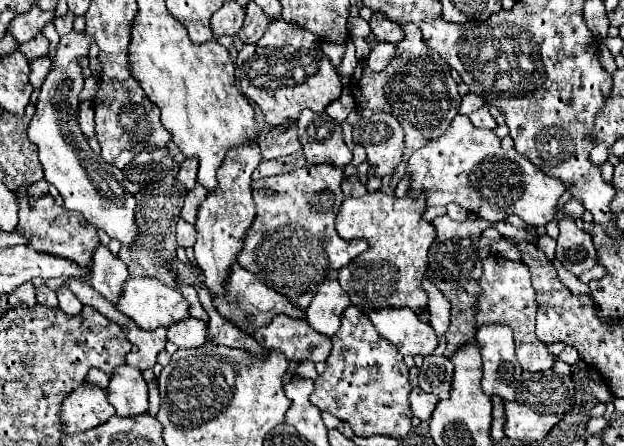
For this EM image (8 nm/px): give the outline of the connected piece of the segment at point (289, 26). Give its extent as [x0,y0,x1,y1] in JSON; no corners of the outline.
[257,20,319,48]

